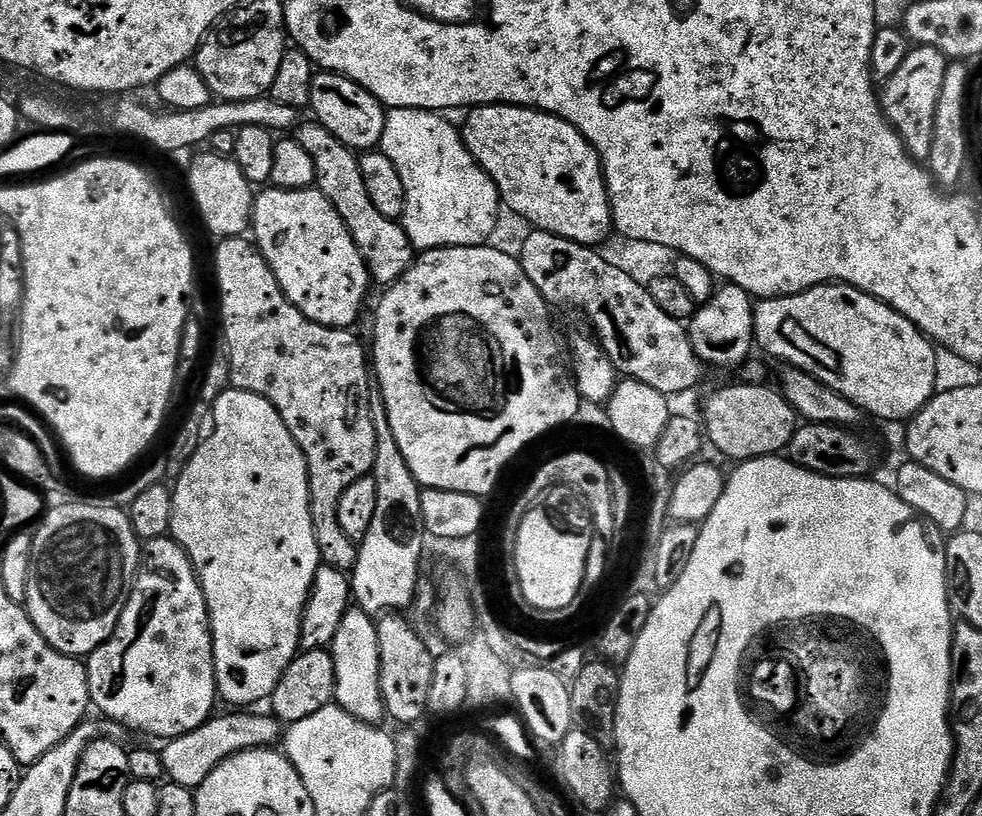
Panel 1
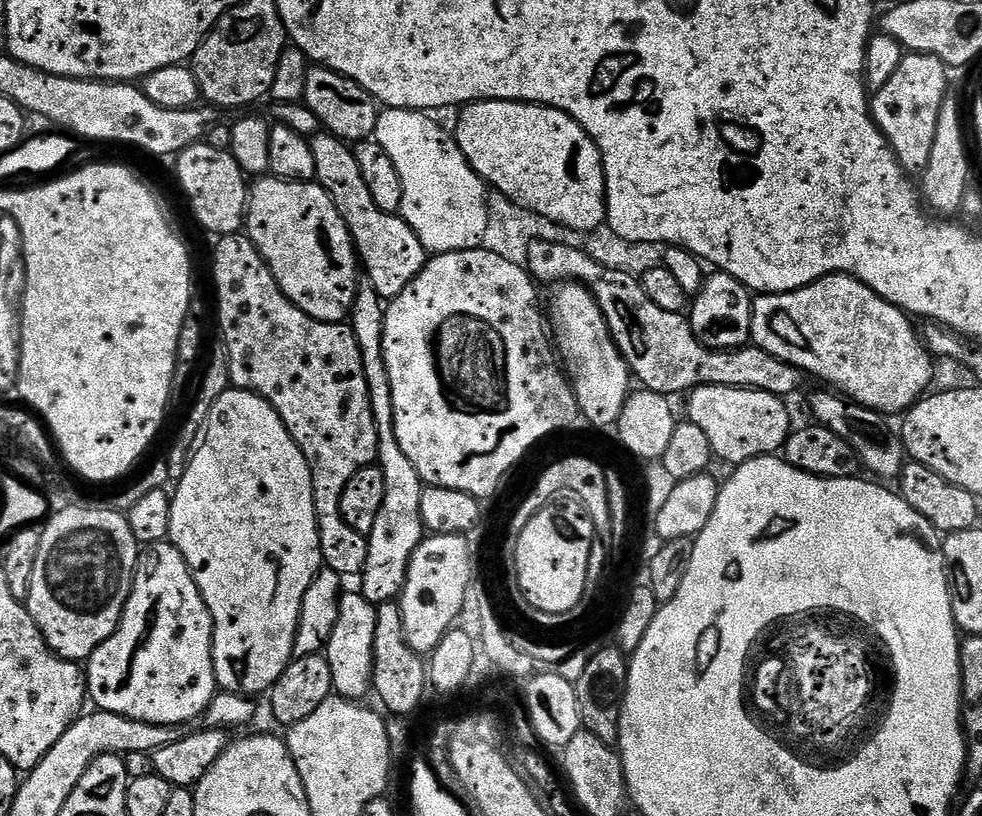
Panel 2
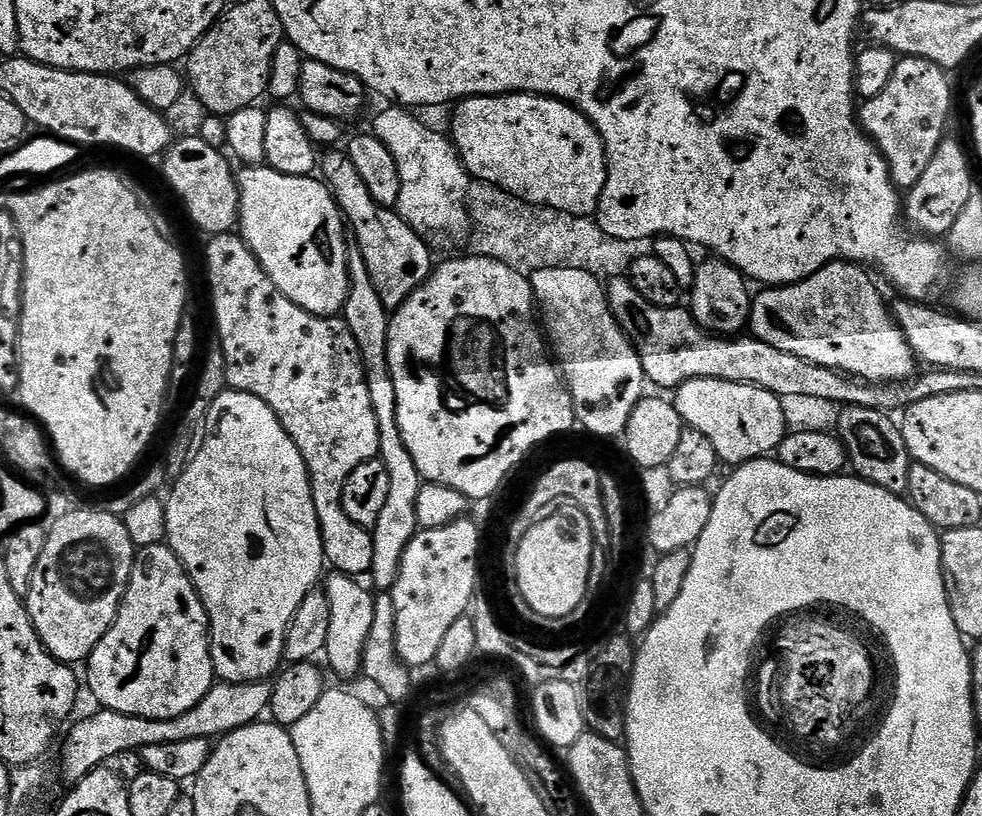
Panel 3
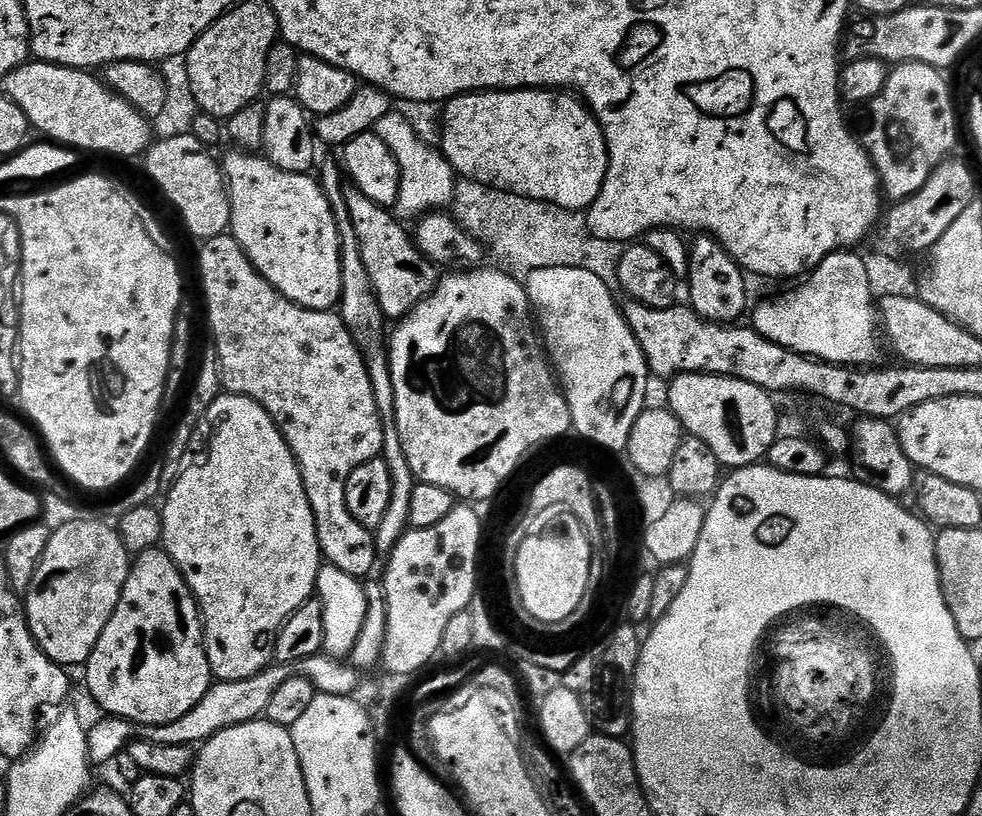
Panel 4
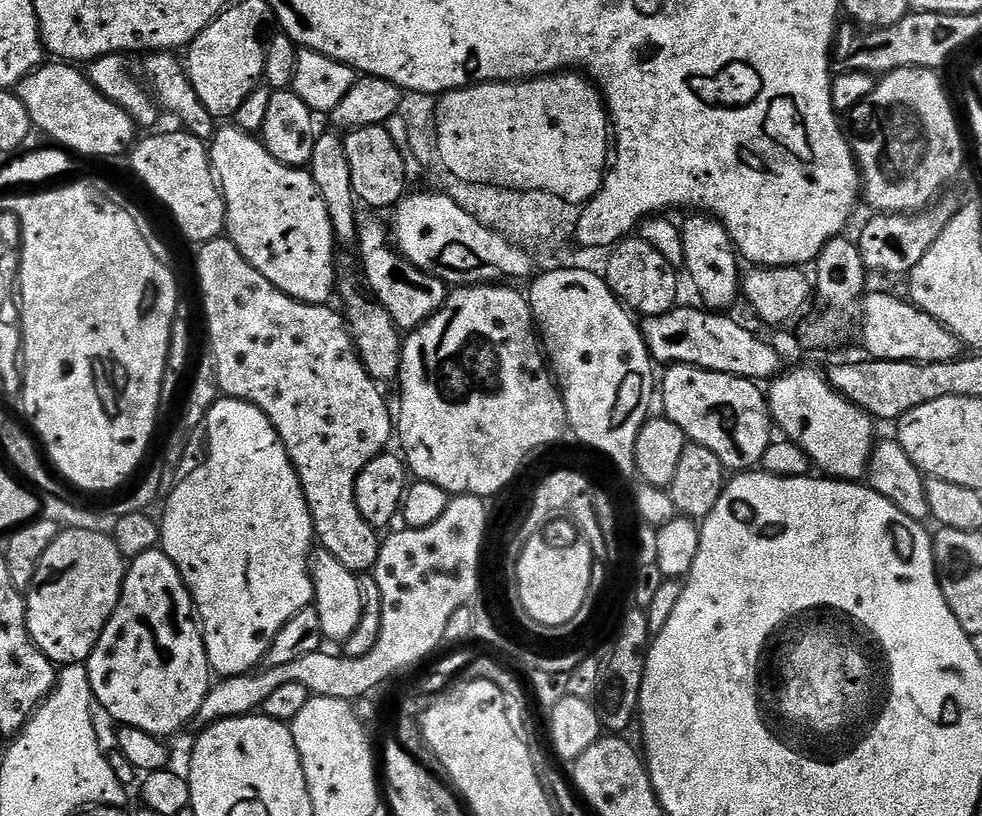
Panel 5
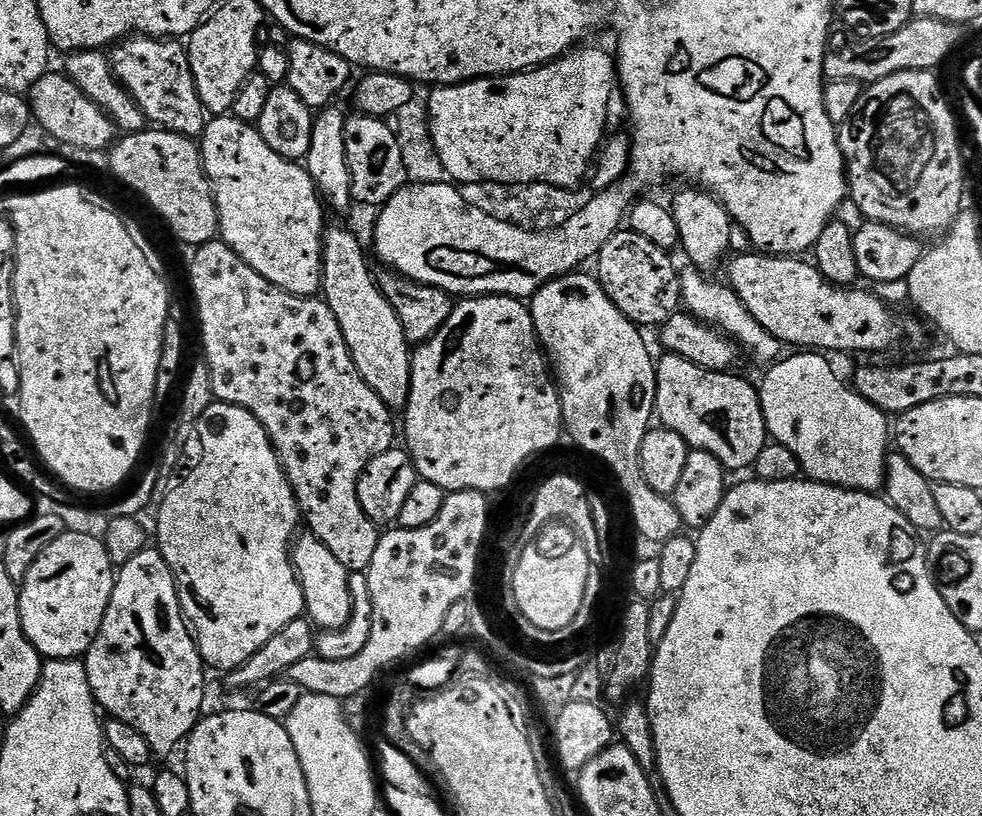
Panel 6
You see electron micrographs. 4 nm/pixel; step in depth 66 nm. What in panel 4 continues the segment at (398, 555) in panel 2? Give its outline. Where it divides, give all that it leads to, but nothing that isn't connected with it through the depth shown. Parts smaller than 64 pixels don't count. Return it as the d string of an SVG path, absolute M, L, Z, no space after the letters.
M328 160L319 165L318 183L320 189L326 194L330 202L330 210L336 219L338 230L338 246L340 247L340 265L342 266L342 290L340 291L340 303L338 314L344 320L344 325L350 330L358 350L364 356L366 370L370 374L370 386L374 386L374 402L378 402L378 414L384 427L384 451L382 458L390 466L390 478L392 479L392 493L390 494L390 506L382 517L382 526L378 526L374 533L376 538L377 553L387 554L392 551L409 527L410 518L410 494L414 494L414 486L417 484L416 475L410 470L410 462L406 462L406 454L402 450L400 435L396 429L396 407L394 406L394 378L388 361L388 349L386 347L386 317L382 306L376 297L374 286L370 282L370 274L366 274L366 262L362 262L362 250L358 246L358 233L354 230L354 222L350 222L350 210L346 210L346 176L341 165Z

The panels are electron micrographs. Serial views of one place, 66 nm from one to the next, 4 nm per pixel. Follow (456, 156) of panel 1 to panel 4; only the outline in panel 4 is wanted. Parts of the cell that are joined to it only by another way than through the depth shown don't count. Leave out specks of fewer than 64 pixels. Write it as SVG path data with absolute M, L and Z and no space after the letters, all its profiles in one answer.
M397 110L388 112L386 118L382 118L382 122L378 122L374 131L378 138L382 138L382 142L386 142L386 146L390 146L390 154L394 154L394 158L398 158L400 193L394 205L395 211L401 217L416 216L415 218L420 218L425 214L447 209L452 203L453 194L456 193L458 177L443 151L418 137L411 129L410 123Z

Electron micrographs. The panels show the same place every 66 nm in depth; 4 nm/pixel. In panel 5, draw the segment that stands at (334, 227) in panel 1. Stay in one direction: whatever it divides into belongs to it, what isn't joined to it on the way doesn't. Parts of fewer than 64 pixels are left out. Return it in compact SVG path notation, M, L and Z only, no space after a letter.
M229 126L229 128L221 127L216 135L210 141L210 159L212 161L213 173L220 185L220 190L224 194L224 218L226 221L226 236L232 240L238 250L248 259L250 266L254 266L254 270L258 270L266 277L274 286L278 286L278 290L282 290L287 296L293 296L295 300L299 300L301 304L323 304L327 305L328 300L338 288L338 275L336 276L336 252L338 253L338 245L336 237L332 234L330 226L330 218L326 214L326 202L322 202L322 198L318 194L318 186L314 186L311 172L304 168L291 168L282 162L278 162L278 158L274 158L274 154L270 154L270 150L266 150L266 146L253 133L243 132L241 128Z

